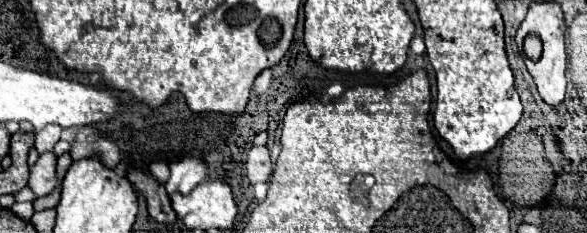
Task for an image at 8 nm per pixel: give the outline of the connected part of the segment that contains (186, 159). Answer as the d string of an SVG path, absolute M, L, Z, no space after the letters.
M183 156L171 162L171 178L165 184L167 192L191 192L199 182L207 178L207 162L195 156Z

